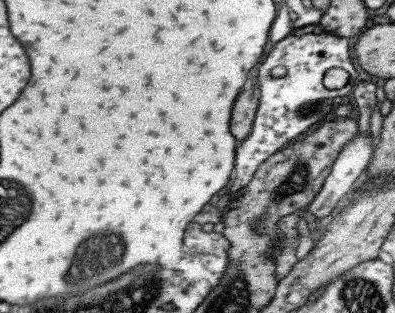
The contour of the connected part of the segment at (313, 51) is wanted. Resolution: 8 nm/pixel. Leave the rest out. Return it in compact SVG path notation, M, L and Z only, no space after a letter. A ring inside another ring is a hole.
M309 24L293 29L283 39L272 45L267 51L267 60L259 66L257 84L259 84L259 99L252 120L251 132L247 140L239 142L235 148L235 164L231 172L231 182L225 188L230 195L243 188L254 175L255 170L268 156L282 149L290 140L301 136L311 124L321 120L335 105L332 99L343 97L354 88L357 72L351 63L351 52L347 38L331 35L321 29L318 24ZM275 66L283 66L285 74L273 78L269 70ZM329 68L341 68L349 74L349 82L339 90L327 90L323 86L323 74Z

